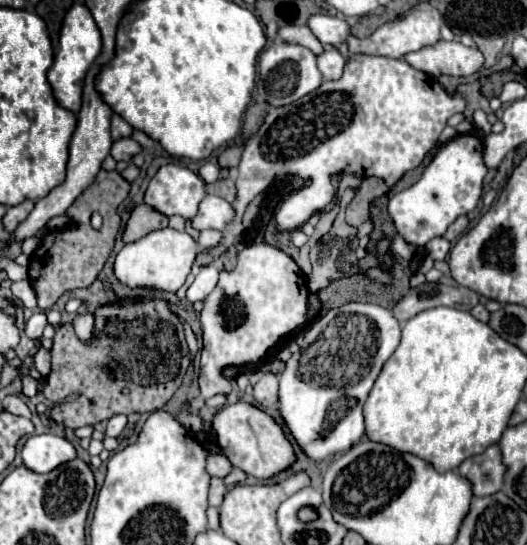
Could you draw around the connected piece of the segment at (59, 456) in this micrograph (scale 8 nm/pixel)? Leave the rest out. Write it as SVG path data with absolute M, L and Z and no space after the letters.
M47 433L47 435L31 435L25 441L21 457L31 471L49 473L61 463L73 461L77 453L75 447L65 437Z

